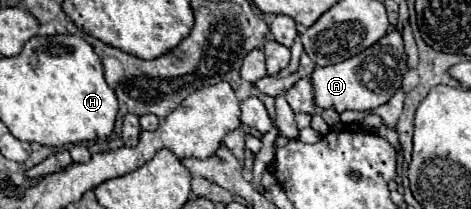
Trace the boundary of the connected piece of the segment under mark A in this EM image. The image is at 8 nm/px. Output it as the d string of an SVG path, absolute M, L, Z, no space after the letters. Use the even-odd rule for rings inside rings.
M392 30L364 52L352 56L350 60L324 68L318 66L312 74L316 106L324 110L334 108L338 114L344 110L360 110L360 112L372 110L376 106L386 104L394 96L406 72L408 72L408 56L404 52L402 34L398 30Z

